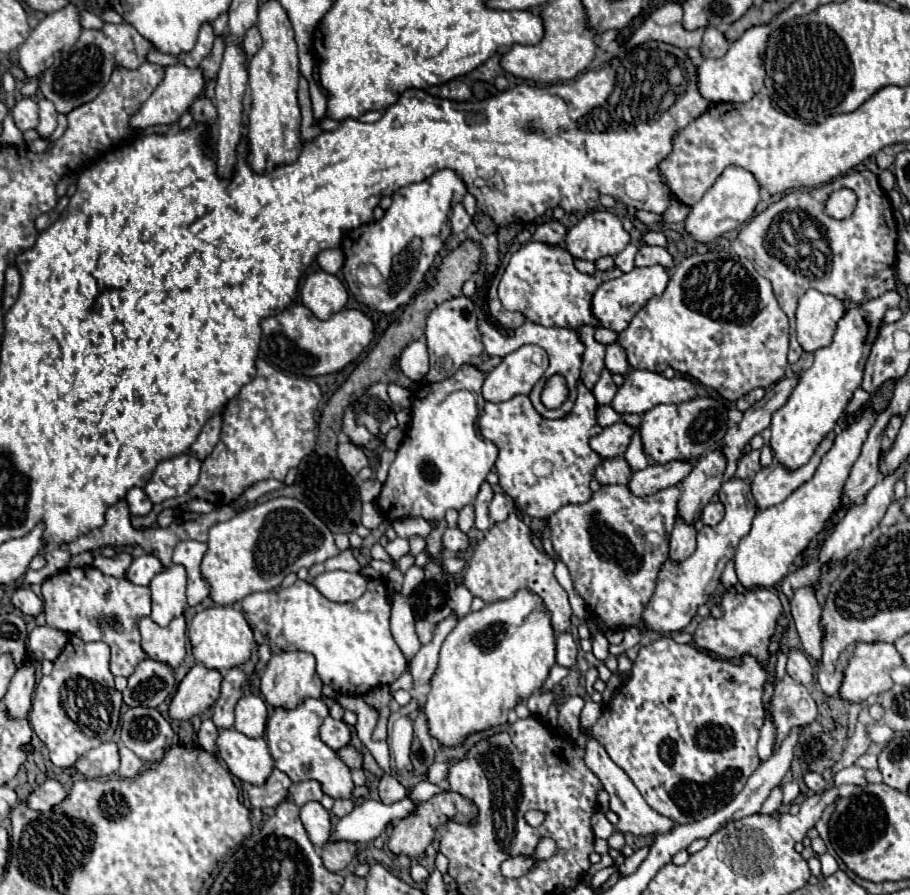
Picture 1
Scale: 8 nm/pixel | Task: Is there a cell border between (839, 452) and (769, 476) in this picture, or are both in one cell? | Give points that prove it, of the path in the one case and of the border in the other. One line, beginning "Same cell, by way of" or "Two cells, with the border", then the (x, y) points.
Two cells, with the border (759, 510), (779, 505), (788, 498), (788, 495), (791, 495), (798, 489), (800, 485), (803, 485), (814, 476), (823, 454), (830, 450), (835, 432)

